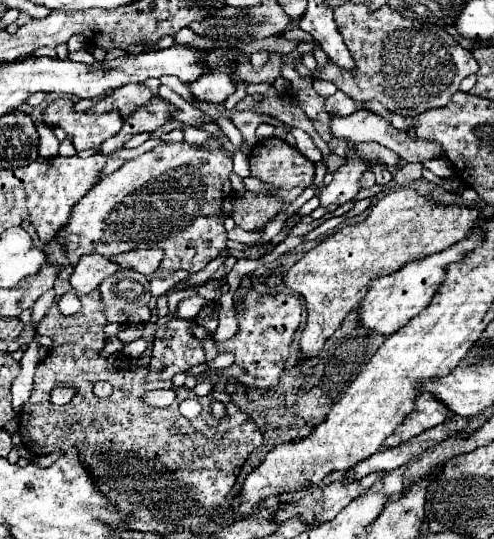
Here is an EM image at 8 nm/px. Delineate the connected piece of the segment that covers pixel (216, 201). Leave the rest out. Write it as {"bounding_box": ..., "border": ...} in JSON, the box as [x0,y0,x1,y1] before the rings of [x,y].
{"bounding_box":[54,137,232,273],"border":[[[218,137],[206,141],[204,145],[206,145],[206,147],[202,147],[202,145],[196,147],[196,145],[190,145],[190,143],[186,143],[186,141],[184,141],[184,143],[164,143],[164,145],[158,145],[156,149],[152,149],[152,151],[148,151],[148,153],[136,157],[136,159],[126,161],[118,171],[114,171],[112,175],[108,175],[108,177],[104,177],[100,183],[96,183],[96,185],[88,191],[88,195],[82,197],[82,201],[72,207],[68,223],[66,223],[66,225],[56,233],[56,237],[54,237],[54,239],[60,243],[60,247],[66,251],[70,265],[74,267],[74,265],[78,263],[78,259],[84,257],[84,255],[94,255],[94,253],[98,253],[98,255],[104,255],[104,257],[114,257],[114,255],[120,255],[120,253],[126,253],[126,251],[132,251],[132,249],[154,249],[154,247],[158,247],[158,249],[164,251],[162,269],[166,269],[166,271],[184,269],[184,271],[188,271],[188,273],[194,273],[194,271],[204,269],[212,259],[216,259],[216,257],[226,249],[226,241],[228,241],[228,239],[226,239],[226,229],[224,229],[224,219],[230,217],[230,211],[232,211],[232,187],[230,187],[230,179],[228,179],[230,173],[232,173],[232,159],[224,153]]]}

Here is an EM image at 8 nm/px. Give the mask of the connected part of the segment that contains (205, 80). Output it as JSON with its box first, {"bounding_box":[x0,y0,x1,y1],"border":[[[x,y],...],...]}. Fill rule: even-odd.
{"bounding_box":[190,65,236,103],"border":[[[218,65],[214,67],[210,73],[206,73],[202,79],[198,79],[198,83],[192,83],[190,89],[192,93],[208,103],[224,103],[226,97],[230,93],[234,93],[236,85],[230,79],[230,71],[226,69],[226,65]]]}

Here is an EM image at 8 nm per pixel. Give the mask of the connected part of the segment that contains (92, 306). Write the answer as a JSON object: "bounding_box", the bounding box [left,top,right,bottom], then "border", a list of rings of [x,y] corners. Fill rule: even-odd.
{"bounding_box":[36,291,106,361],"border":[[[90,291],[88,295],[80,295],[80,301],[82,301],[82,309],[70,317],[64,317],[56,307],[52,307],[46,315],[44,315],[44,325],[40,323],[36,327],[36,331],[40,335],[46,335],[52,339],[52,349],[58,351],[64,361],[70,361],[74,357],[88,357],[88,349],[92,347],[94,351],[100,351],[104,347],[104,325],[106,325],[106,315],[102,311],[102,303],[100,303],[100,295],[98,291]],[[60,345],[60,347],[56,347]]]}

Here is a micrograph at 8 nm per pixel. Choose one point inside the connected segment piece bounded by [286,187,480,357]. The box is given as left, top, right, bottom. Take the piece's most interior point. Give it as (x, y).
(403, 226)

